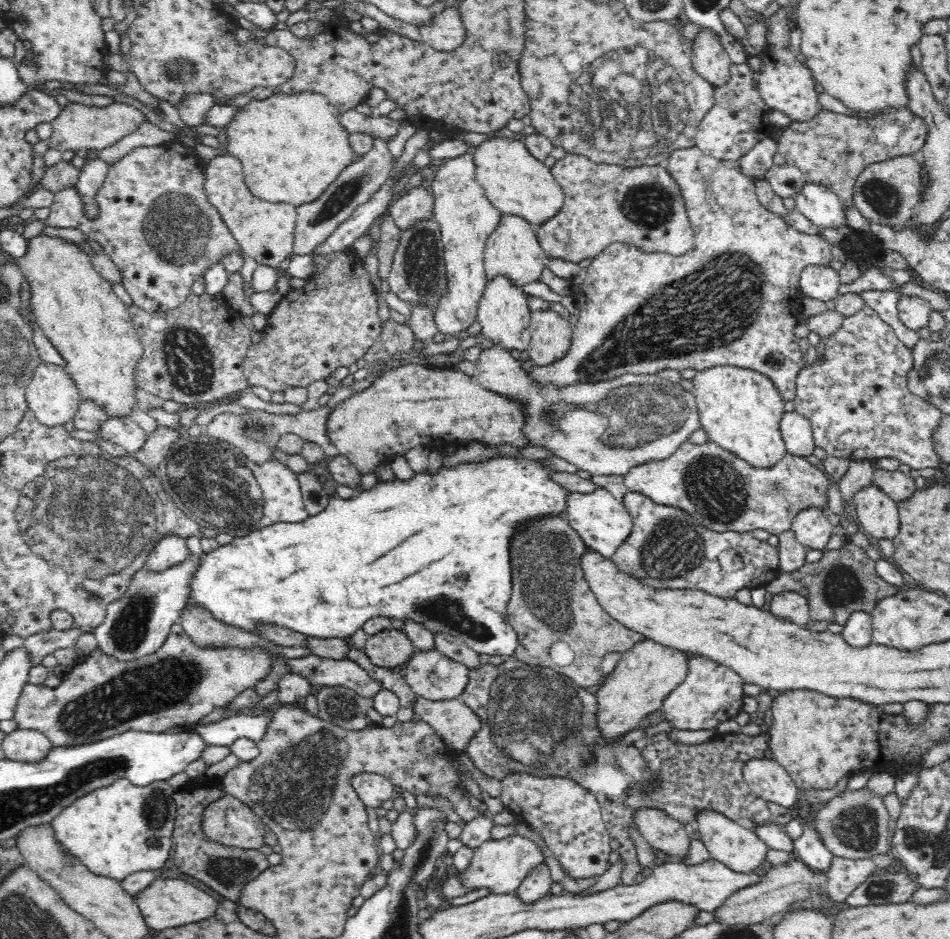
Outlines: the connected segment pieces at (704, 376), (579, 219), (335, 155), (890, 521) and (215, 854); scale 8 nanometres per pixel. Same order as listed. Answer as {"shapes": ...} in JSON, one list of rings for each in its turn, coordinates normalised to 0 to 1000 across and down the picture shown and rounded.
{"shapes":[[[[758,389],[736,396],[728,407],[731,412],[727,417],[732,422],[738,456],[743,458],[746,471],[771,481],[777,489],[784,490],[794,498],[811,498],[828,483],[821,460],[823,445],[827,441],[827,428],[817,410],[811,406],[811,401],[788,392]]],[[[596,162],[595,167],[591,170],[586,170],[583,177],[580,178],[580,185],[583,187],[583,191],[589,195],[592,202],[594,203],[594,217],[592,218],[589,226],[586,226],[585,230],[582,230],[581,233],[576,234],[571,241],[566,241],[563,244],[571,266],[579,275],[593,275],[594,277],[599,277],[600,279],[608,281],[618,275],[625,277],[637,266],[637,264],[640,264],[646,259],[662,260],[682,269],[693,268],[707,273],[716,273],[722,271],[725,266],[728,266],[732,249],[721,220],[721,213],[714,195],[708,188],[705,188],[705,184],[703,184],[701,179],[697,179],[697,177],[694,176],[683,177],[682,175],[668,178],[656,178],[655,176],[649,175],[629,175],[621,170],[618,166],[608,166],[607,164]]],[[[320,97],[306,101],[296,98],[279,106],[265,105],[237,134],[240,155],[237,160],[254,170],[260,199],[267,209],[285,216],[303,216],[311,220],[333,213],[359,187],[375,164],[366,150],[367,141],[358,132],[355,118],[341,101]]],[[[916,517],[900,527],[899,539],[905,561],[922,575],[939,575],[947,564],[945,536],[926,519]]],[[[216,826],[200,830],[195,837],[184,841],[182,851],[186,860],[186,875],[182,884],[181,916],[194,931],[214,939],[225,950],[238,955],[240,961],[248,961],[259,941],[282,927],[283,917],[272,904],[236,901],[215,889],[213,876],[216,860],[236,848],[238,846],[232,830]]]]}

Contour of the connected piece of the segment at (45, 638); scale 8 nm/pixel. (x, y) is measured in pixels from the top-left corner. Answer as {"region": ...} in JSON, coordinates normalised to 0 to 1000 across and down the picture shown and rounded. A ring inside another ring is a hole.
{"region":[[[78,667],[77,670],[60,672],[55,669],[47,674],[40,674],[25,681],[24,689],[31,695],[32,711],[44,707],[44,703],[51,698],[55,698],[63,690],[77,688],[82,682],[82,677],[87,673],[84,668]]]}

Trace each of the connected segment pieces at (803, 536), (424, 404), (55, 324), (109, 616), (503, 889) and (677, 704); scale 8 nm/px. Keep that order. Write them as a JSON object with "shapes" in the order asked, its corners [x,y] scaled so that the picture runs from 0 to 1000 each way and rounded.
{"shapes":[[[[859,541],[844,543],[834,558],[834,564],[842,579],[851,586],[869,586],[874,572],[878,569],[878,554],[872,553]]],[[[429,387],[427,390],[416,392],[406,396],[404,400],[398,401],[396,407],[385,413],[385,415],[373,420],[369,424],[361,426],[357,432],[354,432],[349,437],[349,440],[345,443],[343,461],[349,474],[356,479],[358,486],[362,486],[366,491],[368,491],[381,505],[394,504],[395,498],[406,490],[406,486],[415,485],[426,485],[434,477],[441,474],[446,474],[448,477],[455,477],[456,475],[464,476],[465,473],[472,471],[478,471],[480,469],[485,470],[502,470],[503,472],[509,472],[514,475],[541,475],[542,477],[558,477],[560,472],[552,465],[552,455],[554,455],[554,449],[556,449],[556,442],[554,442],[554,433],[552,429],[547,427],[541,427],[535,422],[526,421],[524,417],[516,416],[507,409],[500,400],[491,400],[481,392],[456,392],[455,390],[445,390],[442,388]]],[[[40,250],[31,256],[29,268],[16,278],[24,294],[32,301],[35,332],[47,358],[69,386],[68,396],[80,409],[86,427],[104,431],[115,445],[138,445],[143,432],[143,393],[152,375],[139,338],[122,313],[116,300],[107,296],[95,280],[93,266],[79,258],[64,253]]],[[[200,589],[193,600],[169,610],[158,610],[154,605],[146,606],[135,628],[124,639],[115,643],[109,662],[99,670],[102,690],[128,705],[145,703],[169,692],[169,688],[181,675],[179,669],[191,658],[194,641],[200,633],[198,622],[208,605],[208,593]]],[[[537,889],[528,895],[516,894],[508,897],[501,903],[495,922],[486,930],[478,930],[484,940],[493,947],[493,951],[514,947],[516,953],[533,954],[533,952],[543,952],[556,932],[566,927],[566,922],[573,919],[573,909],[562,896],[549,890]]],[[[727,699],[721,723],[699,744],[699,765],[714,777],[739,777],[773,766],[784,743],[783,723],[769,711],[738,699]]]]}

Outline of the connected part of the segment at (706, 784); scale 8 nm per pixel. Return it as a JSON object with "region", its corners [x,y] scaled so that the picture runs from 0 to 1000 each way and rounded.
{"region":[[[536,702],[525,708],[511,707],[495,714],[493,728],[483,744],[505,766],[505,777],[488,799],[504,822],[526,832],[533,825],[541,823],[559,823],[579,830],[602,830],[627,848],[641,889],[653,898],[652,917],[657,918],[653,944],[667,944],[679,937],[678,923],[672,917],[662,884],[668,880],[666,869],[672,862],[687,860],[699,864],[720,880],[724,876],[732,878],[738,865],[757,865],[772,874],[787,871],[792,875],[804,876],[815,871],[807,854],[785,835],[782,827],[782,816],[785,812],[804,807],[806,799],[809,798],[807,781],[796,784],[780,780],[759,781],[747,789],[726,793],[707,788],[704,782],[698,780],[680,783],[680,778],[671,773],[665,780],[661,778],[658,783],[640,788],[628,772],[628,739],[604,728],[600,722],[582,711],[560,709]]]}

